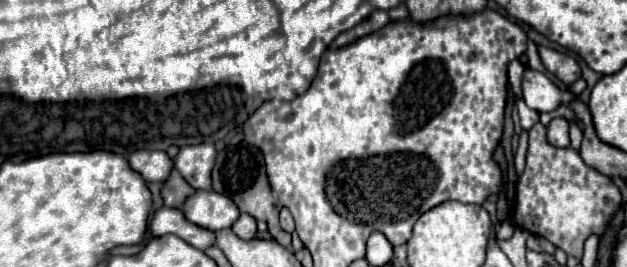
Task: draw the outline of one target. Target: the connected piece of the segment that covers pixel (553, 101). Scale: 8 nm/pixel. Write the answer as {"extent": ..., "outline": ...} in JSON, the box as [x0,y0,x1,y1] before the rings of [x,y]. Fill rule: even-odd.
{"extent":[522,69,570,113],"outline":[[[534,69],[524,71],[522,91],[524,103],[538,113],[550,113],[562,103],[570,103],[570,95],[566,91],[560,91],[544,73]]]}

